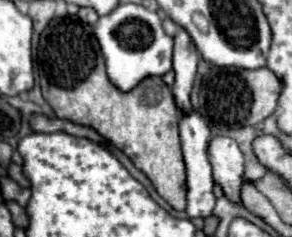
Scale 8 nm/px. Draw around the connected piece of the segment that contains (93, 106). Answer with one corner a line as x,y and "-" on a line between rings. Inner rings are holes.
76,16
54,18
52,24
48,24
40,36
38,62
42,94
54,114
100,132
148,176
156,192
174,210
184,210
186,168
178,136
180,112
162,78
148,78
130,92
120,92
106,76
104,58
92,26
80,22

